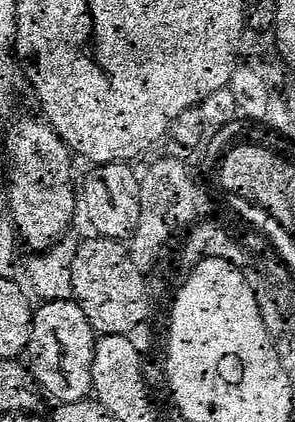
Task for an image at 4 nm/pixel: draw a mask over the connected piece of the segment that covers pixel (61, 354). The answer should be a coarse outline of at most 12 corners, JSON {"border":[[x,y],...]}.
{"border":[[74,298],[34,309],[25,360],[52,401],[88,399],[97,334]]}

